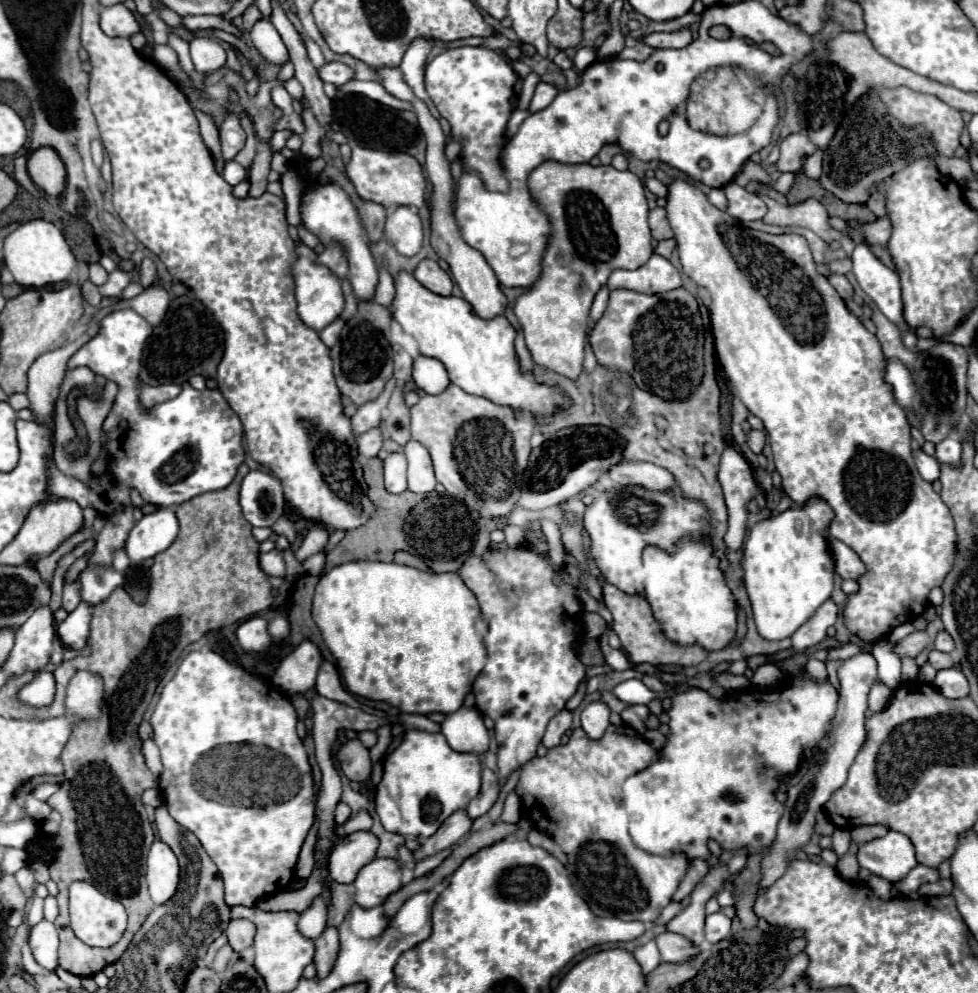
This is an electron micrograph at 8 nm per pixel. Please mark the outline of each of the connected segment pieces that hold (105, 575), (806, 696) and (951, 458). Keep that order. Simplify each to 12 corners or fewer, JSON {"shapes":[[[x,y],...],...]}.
{"shapes":[[[112,565],[80,573],[82,601],[104,601],[124,585],[124,573]],[[676,691],[622,783],[652,855],[762,849],[838,691]],[[950,435],[936,445],[940,465],[958,467],[962,445]]]}

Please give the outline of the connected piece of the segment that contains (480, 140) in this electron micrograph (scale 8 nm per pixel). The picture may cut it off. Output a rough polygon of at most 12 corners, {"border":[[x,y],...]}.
{"border":[[464,45],[428,63],[426,91],[462,137],[464,169],[504,191],[516,75]]}

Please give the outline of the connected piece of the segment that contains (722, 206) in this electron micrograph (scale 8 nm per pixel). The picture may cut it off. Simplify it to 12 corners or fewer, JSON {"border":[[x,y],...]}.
{"border":[[720,187],[712,189],[708,199],[720,211],[726,211],[728,199]]}

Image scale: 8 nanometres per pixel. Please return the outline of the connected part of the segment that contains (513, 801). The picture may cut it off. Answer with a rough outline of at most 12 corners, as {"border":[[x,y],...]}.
{"border":[[510,791],[498,821],[520,821],[520,799]]}

